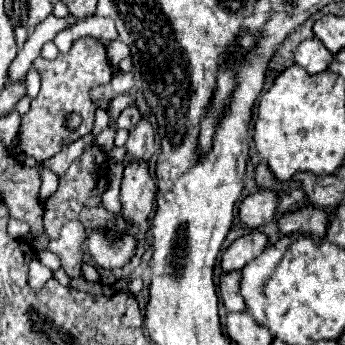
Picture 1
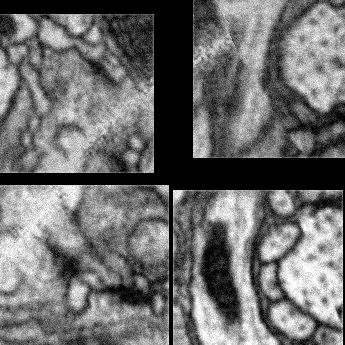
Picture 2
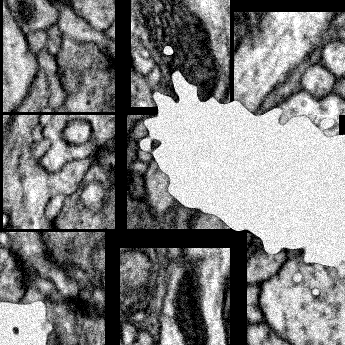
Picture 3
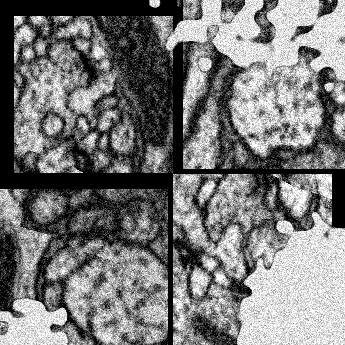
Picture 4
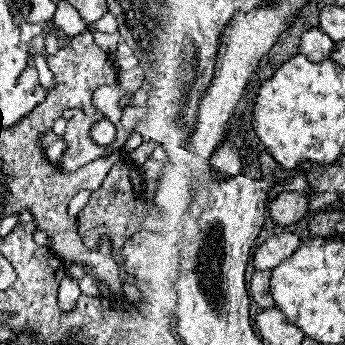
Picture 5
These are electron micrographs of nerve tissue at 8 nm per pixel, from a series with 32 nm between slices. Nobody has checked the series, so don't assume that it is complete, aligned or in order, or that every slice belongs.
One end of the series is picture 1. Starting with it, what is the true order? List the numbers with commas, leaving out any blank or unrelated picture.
1, 4, 5, 2, 3

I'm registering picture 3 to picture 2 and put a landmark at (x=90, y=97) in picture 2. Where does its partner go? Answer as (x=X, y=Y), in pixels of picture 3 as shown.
(x=103, y=91)

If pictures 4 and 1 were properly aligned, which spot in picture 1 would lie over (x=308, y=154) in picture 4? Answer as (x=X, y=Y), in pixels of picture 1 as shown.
(x=330, y=178)

